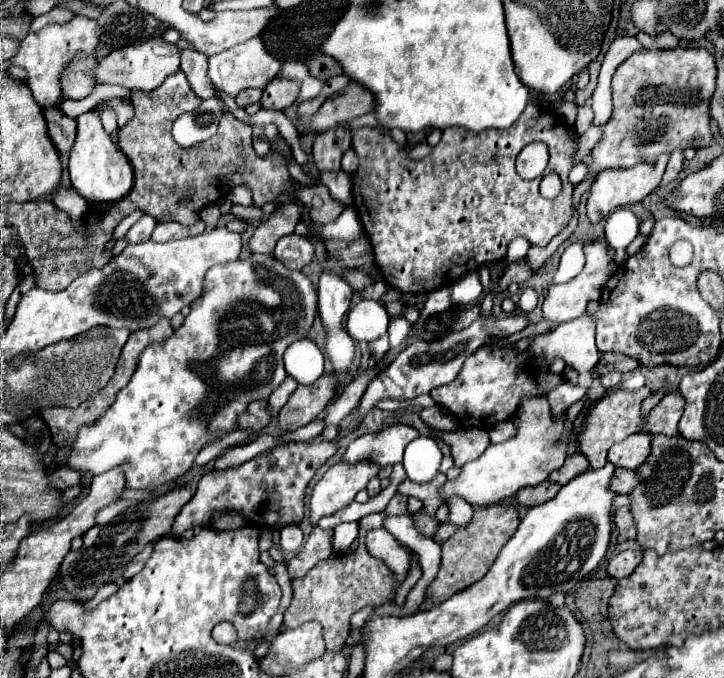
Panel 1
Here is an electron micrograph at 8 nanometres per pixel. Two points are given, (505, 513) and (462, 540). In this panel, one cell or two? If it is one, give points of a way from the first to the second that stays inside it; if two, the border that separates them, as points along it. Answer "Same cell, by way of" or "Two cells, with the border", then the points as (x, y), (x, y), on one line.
Same cell, by way of (484, 529)

